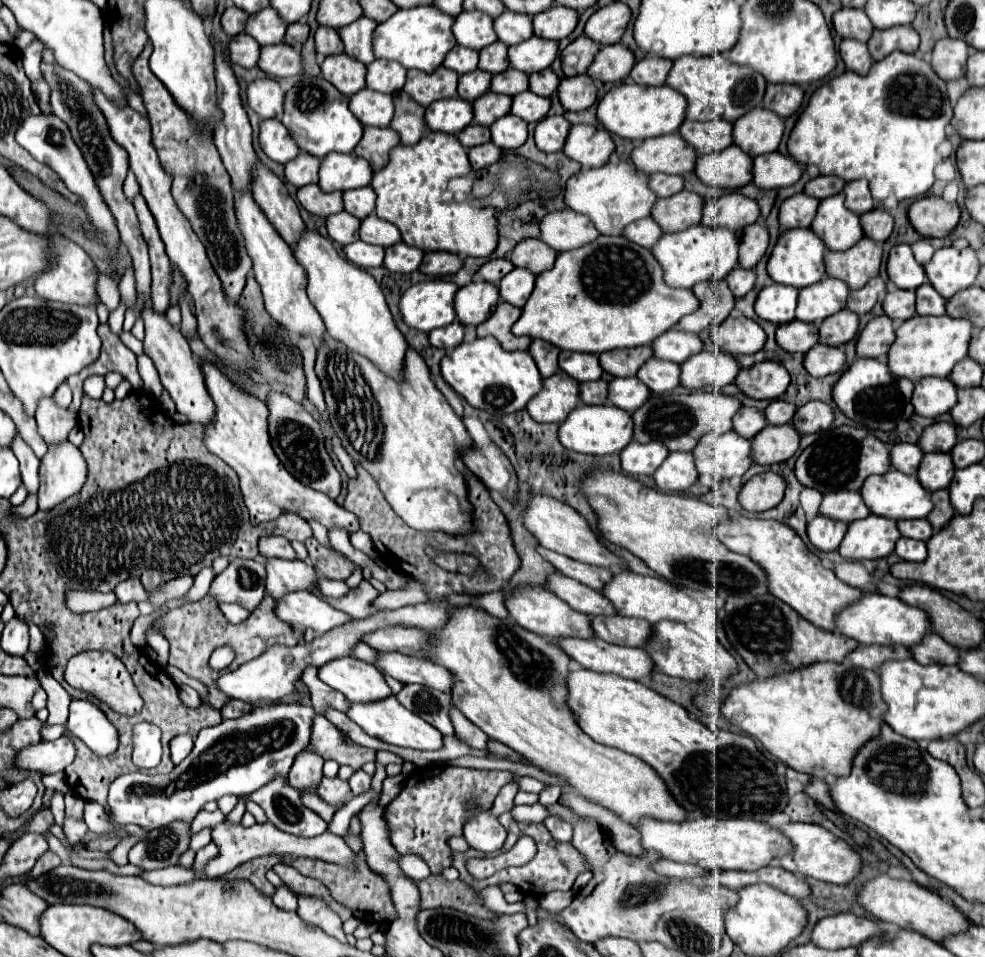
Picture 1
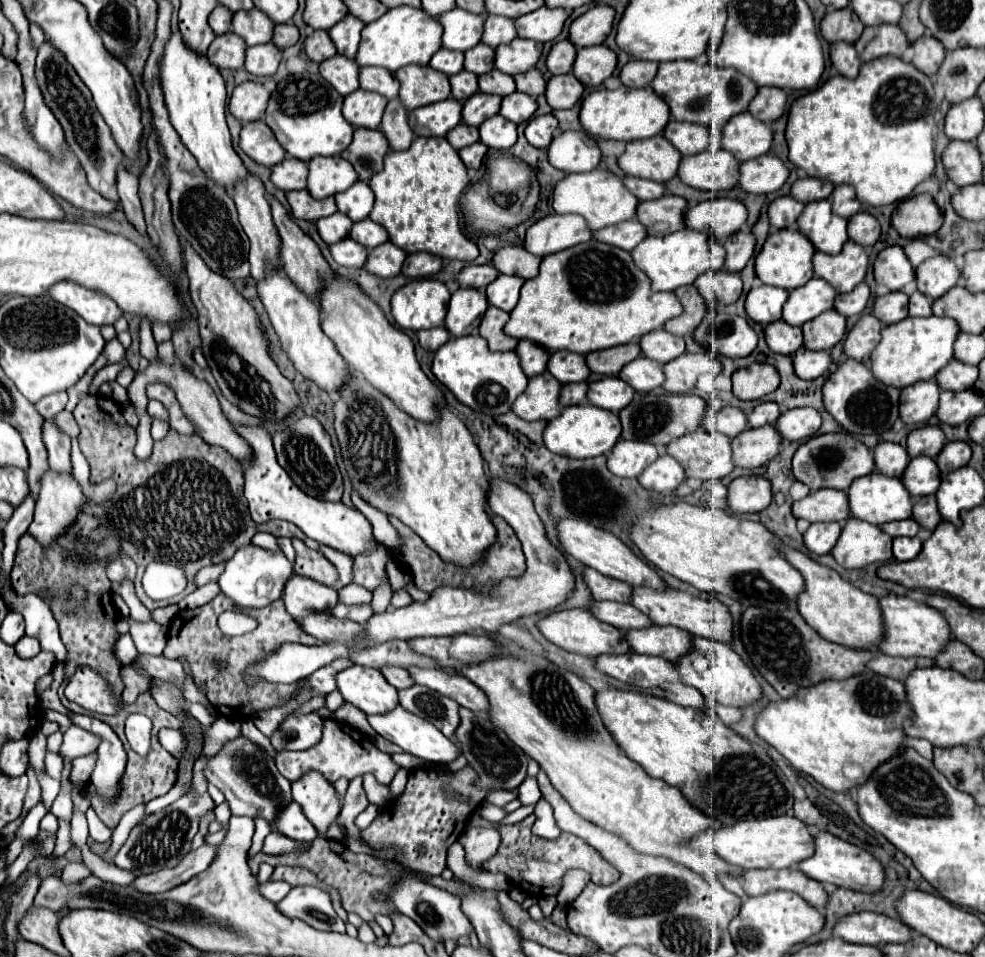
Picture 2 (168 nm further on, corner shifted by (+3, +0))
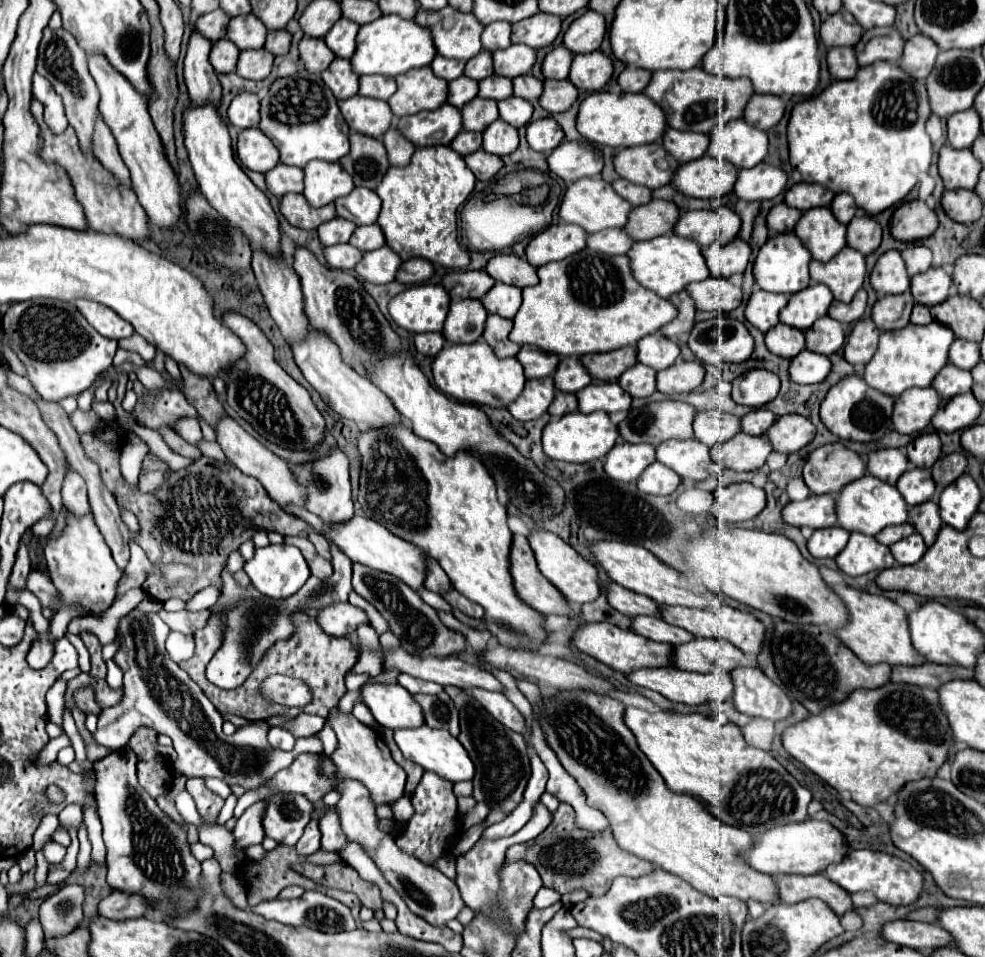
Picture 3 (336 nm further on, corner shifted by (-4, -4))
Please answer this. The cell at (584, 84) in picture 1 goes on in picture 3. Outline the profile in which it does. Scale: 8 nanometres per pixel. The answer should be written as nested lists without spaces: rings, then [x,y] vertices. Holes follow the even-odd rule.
[[[544,80],[544,92],[540,96],[540,106],[550,114],[566,112],[578,100],[578,88],[570,80]]]

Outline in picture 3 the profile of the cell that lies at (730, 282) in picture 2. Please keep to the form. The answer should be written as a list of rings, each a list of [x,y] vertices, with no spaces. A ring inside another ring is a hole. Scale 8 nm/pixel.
[[[710,276],[702,282],[690,284],[686,290],[694,298],[698,310],[730,312],[742,302],[742,286],[732,284],[728,278]]]

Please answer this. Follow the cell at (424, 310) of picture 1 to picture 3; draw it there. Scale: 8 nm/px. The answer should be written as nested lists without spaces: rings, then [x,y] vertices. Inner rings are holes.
[[[418,284],[394,296],[388,310],[392,320],[408,332],[440,332],[450,310],[450,296],[440,284]]]

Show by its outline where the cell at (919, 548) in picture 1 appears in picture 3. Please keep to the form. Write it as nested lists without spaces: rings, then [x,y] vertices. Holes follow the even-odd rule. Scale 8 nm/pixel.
[[[912,534],[912,536],[908,536],[908,538],[904,538],[904,540],[896,542],[896,544],[892,544],[890,550],[892,550],[892,554],[894,554],[894,558],[896,558],[898,564],[914,564],[926,552],[926,544],[924,544],[924,540],[922,540],[920,534]]]

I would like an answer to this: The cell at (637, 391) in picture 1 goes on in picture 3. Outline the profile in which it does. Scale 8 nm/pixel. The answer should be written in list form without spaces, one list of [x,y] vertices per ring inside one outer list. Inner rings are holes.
[[[604,382],[604,384],[590,384],[588,388],[582,388],[576,392],[578,398],[578,410],[580,412],[618,412],[618,410],[630,410],[632,396],[626,396],[622,392],[618,382]]]

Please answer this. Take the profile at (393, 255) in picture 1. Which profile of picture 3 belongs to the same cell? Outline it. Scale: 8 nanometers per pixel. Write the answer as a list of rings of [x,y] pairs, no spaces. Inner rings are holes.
[[[382,246],[378,250],[364,252],[364,258],[356,266],[356,272],[372,284],[388,284],[396,278],[400,266],[402,266],[402,258],[394,254],[390,246]]]

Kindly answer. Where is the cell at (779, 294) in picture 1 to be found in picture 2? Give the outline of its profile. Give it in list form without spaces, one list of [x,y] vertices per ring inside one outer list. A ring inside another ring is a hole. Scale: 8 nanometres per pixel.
[[[775,286],[753,288],[745,300],[747,316],[763,326],[777,322],[781,320],[781,312],[783,312],[783,304],[787,302],[787,296],[789,296],[787,290]]]

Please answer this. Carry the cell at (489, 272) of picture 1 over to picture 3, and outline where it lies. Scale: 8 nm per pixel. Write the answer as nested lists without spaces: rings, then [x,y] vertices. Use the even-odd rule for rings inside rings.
[[[454,270],[448,272],[442,280],[442,286],[450,294],[452,300],[462,300],[462,298],[482,298],[496,280],[486,272],[486,270]]]

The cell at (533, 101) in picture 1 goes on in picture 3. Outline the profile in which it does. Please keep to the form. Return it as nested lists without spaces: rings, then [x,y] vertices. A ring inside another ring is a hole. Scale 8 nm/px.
[[[510,96],[506,100],[500,100],[498,102],[498,110],[500,110],[500,118],[508,124],[512,124],[514,128],[520,128],[520,126],[526,126],[532,118],[532,104],[528,100],[522,100],[522,98],[516,98],[516,96]]]

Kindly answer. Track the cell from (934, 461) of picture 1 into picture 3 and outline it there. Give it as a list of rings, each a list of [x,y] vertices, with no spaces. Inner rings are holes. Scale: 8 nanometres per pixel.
[[[912,468],[912,470],[906,470],[898,478],[896,488],[902,492],[908,506],[918,506],[926,500],[932,500],[934,492],[936,492],[936,482],[934,482],[930,470]]]

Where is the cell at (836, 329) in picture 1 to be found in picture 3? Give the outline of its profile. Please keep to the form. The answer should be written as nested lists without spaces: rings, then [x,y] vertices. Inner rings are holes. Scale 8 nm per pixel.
[[[824,316],[812,328],[806,330],[806,350],[830,356],[844,344],[844,338],[844,326],[838,320]]]

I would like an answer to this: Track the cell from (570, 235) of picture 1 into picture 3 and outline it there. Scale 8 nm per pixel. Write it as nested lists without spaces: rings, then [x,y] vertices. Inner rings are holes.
[[[552,224],[540,234],[536,234],[530,244],[526,246],[526,258],[532,266],[540,268],[552,260],[562,260],[570,254],[580,252],[586,248],[586,230],[578,228],[576,224]]]

